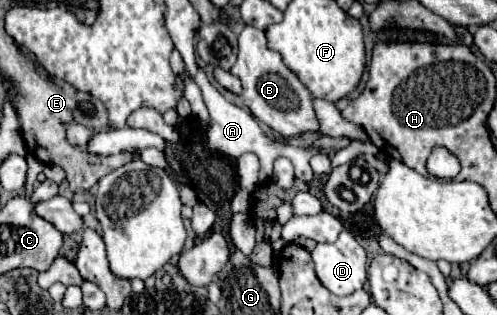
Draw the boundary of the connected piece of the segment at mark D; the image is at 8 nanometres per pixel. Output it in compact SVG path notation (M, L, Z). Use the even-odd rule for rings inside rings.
M343 231L335 243L317 245L313 255L319 281L335 295L351 295L367 279L367 255L357 239Z

